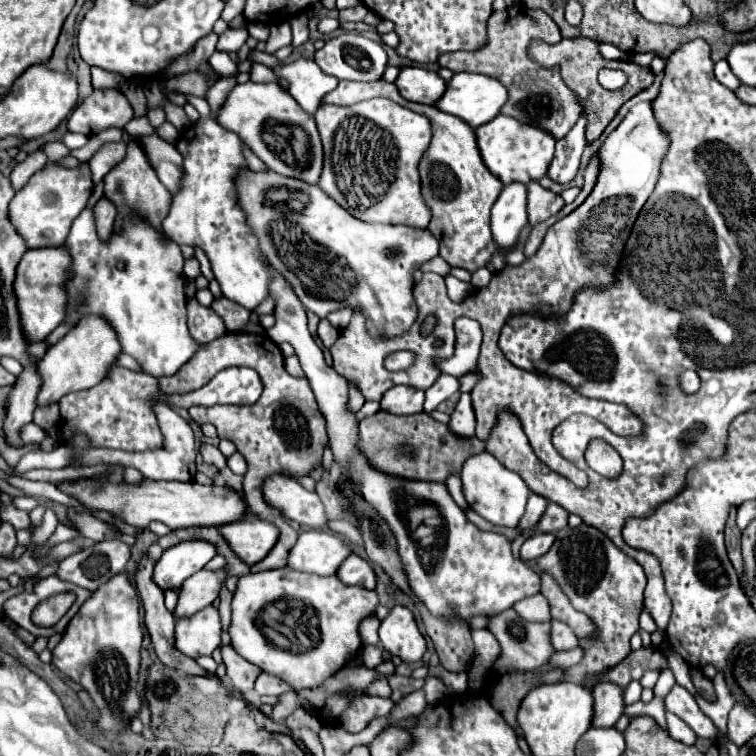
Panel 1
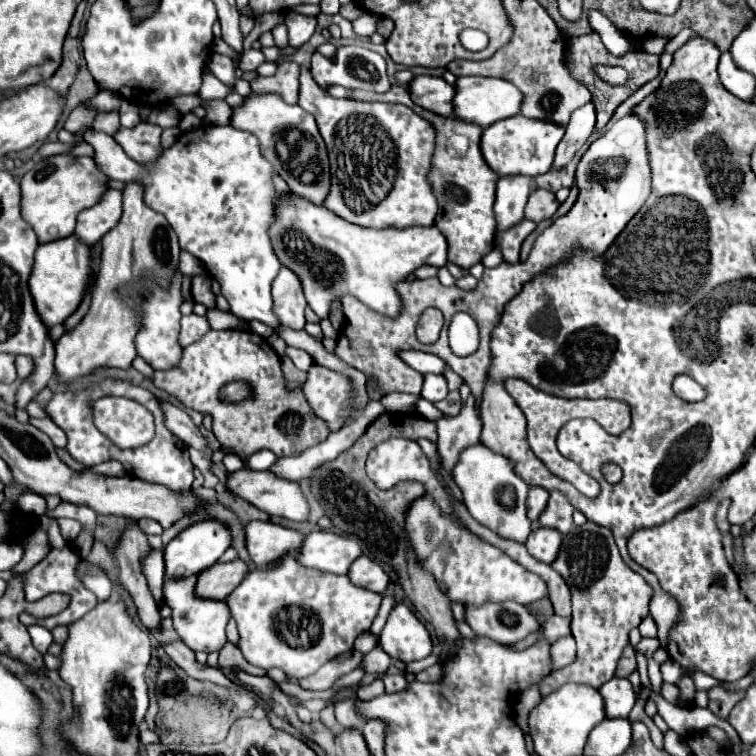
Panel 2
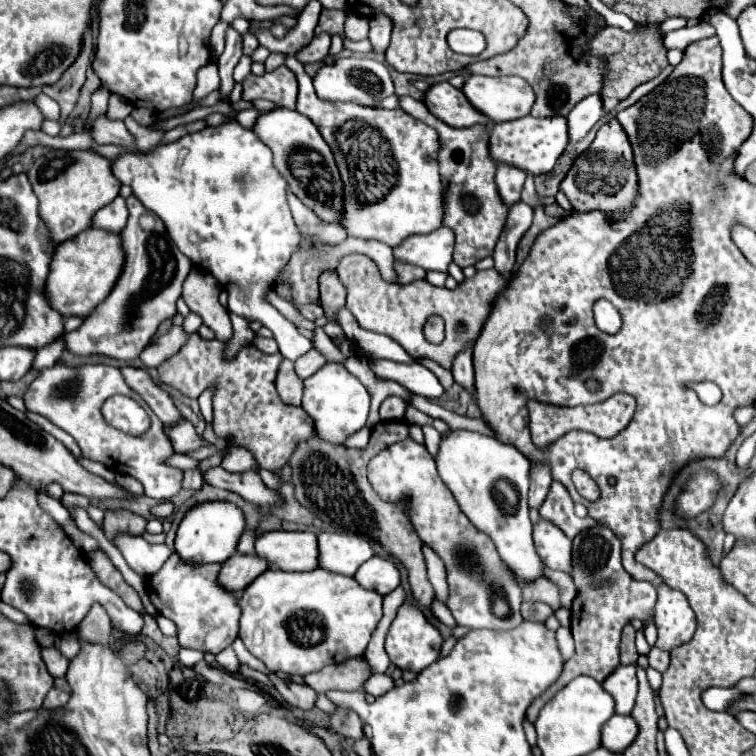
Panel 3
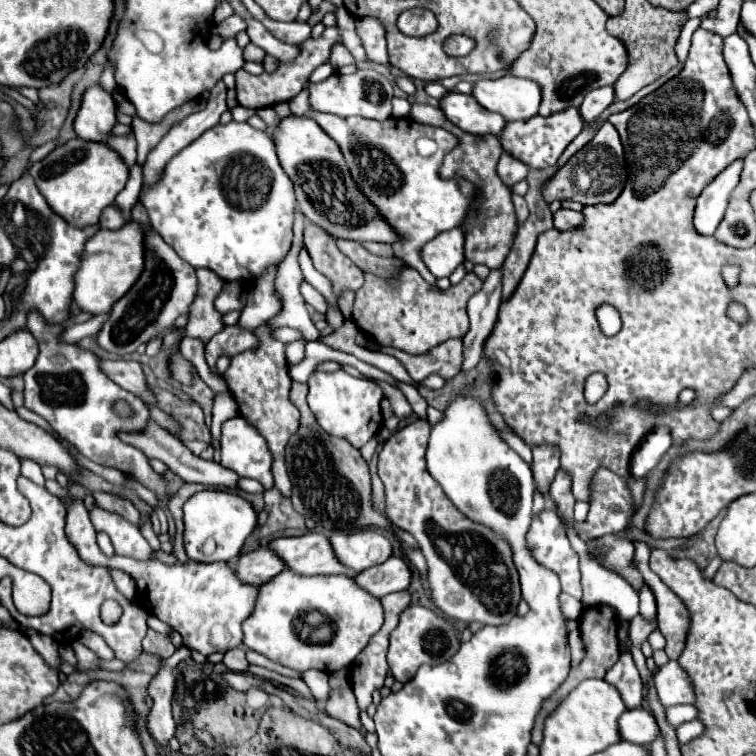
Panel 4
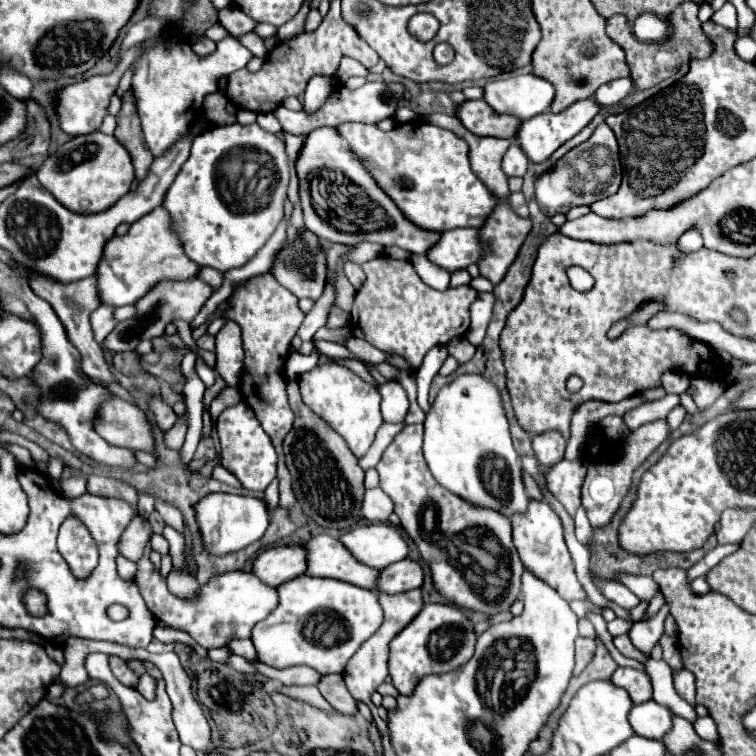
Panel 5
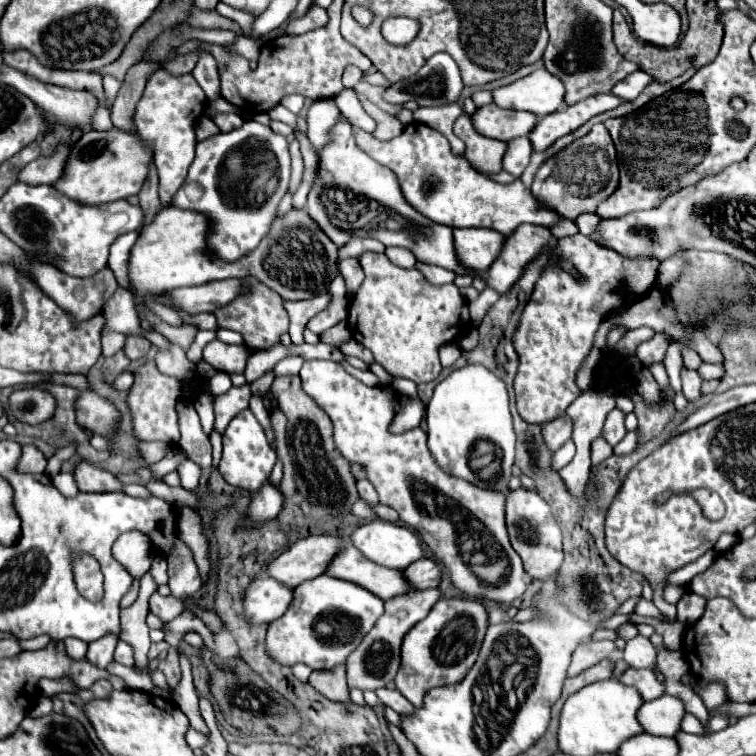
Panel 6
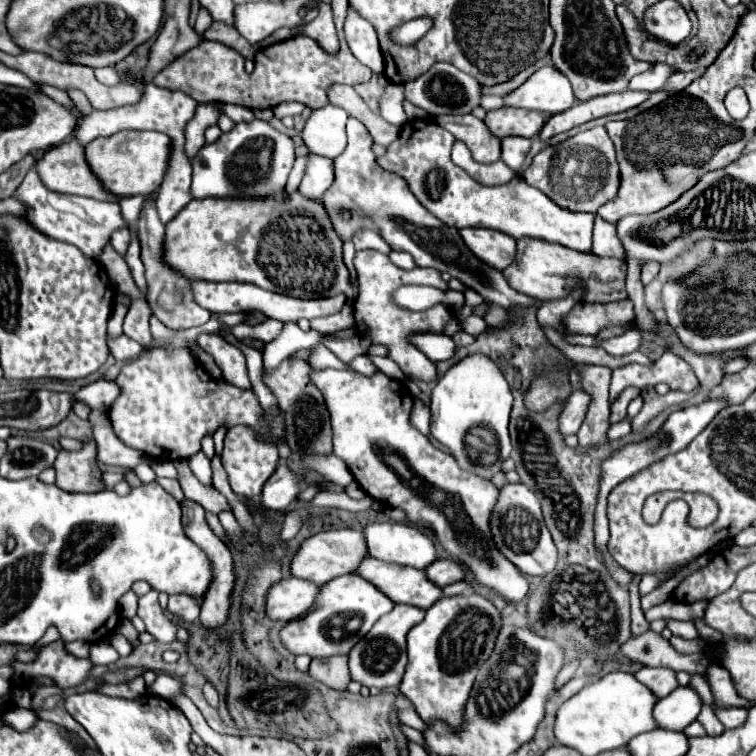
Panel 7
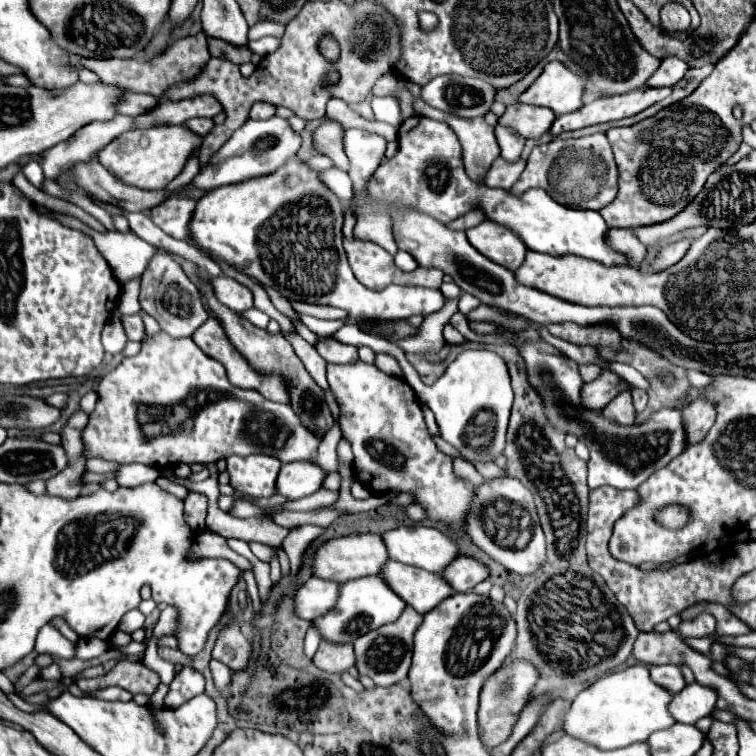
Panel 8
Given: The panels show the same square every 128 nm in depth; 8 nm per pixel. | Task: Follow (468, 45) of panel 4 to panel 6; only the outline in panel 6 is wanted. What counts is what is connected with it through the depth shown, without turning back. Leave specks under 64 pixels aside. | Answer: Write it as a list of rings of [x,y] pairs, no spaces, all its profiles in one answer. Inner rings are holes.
[[[438,52],[422,66],[422,70],[418,74],[386,88],[384,98],[392,104],[404,104],[404,102],[416,100],[420,106],[446,106],[446,104],[458,102],[462,96],[462,90],[464,90],[464,82],[462,82],[456,62],[446,52]]]

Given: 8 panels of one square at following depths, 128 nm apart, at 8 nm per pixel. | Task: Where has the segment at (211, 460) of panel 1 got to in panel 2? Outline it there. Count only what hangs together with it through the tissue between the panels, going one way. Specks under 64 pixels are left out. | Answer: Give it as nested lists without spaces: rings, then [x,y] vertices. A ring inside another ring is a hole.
[[[160,400],[160,408],[164,412],[164,424],[166,428],[170,428],[170,432],[174,432],[176,436],[180,436],[180,440],[184,440],[188,446],[196,448],[196,450],[206,450],[206,438],[202,436],[200,428],[192,422],[192,418],[178,406],[172,406],[166,400]]]

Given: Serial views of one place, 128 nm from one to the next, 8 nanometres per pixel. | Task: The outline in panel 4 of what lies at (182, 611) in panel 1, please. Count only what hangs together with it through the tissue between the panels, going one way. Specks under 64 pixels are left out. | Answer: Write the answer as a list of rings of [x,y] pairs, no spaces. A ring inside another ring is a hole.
[[[268,546],[256,548],[248,554],[240,556],[238,564],[238,578],[242,578],[246,584],[262,586],[270,582],[274,576],[278,576],[282,570],[286,570],[286,564],[282,558]]]

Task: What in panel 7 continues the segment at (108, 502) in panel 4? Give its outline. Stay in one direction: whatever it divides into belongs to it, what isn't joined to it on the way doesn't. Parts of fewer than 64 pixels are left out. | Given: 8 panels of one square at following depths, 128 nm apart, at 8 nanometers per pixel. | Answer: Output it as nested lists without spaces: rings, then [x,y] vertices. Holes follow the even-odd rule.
[[[84,440],[80,450],[60,450],[56,458],[56,486],[66,492],[100,492],[102,472],[96,464],[96,442]]]

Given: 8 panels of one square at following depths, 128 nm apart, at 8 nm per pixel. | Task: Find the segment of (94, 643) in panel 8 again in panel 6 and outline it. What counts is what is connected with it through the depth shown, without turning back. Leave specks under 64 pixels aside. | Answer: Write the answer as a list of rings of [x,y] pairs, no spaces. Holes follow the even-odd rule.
[[[110,662],[110,664],[106,666],[106,670],[108,670],[110,674],[114,674],[114,676],[124,678],[124,682],[128,684],[128,688],[132,688],[132,690],[144,690],[144,692],[150,692],[150,690],[154,688],[152,678],[150,678],[148,674],[136,674],[134,668],[122,666],[122,664],[118,664],[118,662]]]

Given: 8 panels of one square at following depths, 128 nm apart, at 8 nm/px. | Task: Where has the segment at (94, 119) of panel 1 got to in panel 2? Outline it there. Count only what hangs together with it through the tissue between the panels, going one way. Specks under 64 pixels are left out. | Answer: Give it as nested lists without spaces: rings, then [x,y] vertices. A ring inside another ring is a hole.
[[[80,104],[80,106],[68,116],[68,120],[64,122],[64,128],[66,128],[68,132],[76,132],[76,130],[80,130],[80,128],[84,128],[84,126],[90,126],[92,120],[96,118],[96,114],[98,114],[98,112],[86,110],[86,108]]]

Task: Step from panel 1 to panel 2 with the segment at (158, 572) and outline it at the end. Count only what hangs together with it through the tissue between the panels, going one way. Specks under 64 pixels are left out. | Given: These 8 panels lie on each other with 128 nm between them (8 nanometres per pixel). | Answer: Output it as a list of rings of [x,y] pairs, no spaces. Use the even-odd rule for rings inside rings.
[[[200,520],[192,526],[184,528],[166,548],[164,548],[164,560],[166,560],[166,576],[170,578],[186,578],[196,572],[202,572],[218,562],[218,558],[228,550],[232,542],[232,534],[228,526],[220,520]]]

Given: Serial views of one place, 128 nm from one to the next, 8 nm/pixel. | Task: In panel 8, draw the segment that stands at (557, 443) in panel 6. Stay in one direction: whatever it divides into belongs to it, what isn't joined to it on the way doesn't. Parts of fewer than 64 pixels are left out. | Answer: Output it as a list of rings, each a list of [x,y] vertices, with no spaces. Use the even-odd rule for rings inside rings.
[[[602,370],[602,374],[594,380],[584,384],[582,388],[582,404],[592,410],[602,410],[614,396],[620,392],[630,392],[632,384],[620,378],[610,370]]]

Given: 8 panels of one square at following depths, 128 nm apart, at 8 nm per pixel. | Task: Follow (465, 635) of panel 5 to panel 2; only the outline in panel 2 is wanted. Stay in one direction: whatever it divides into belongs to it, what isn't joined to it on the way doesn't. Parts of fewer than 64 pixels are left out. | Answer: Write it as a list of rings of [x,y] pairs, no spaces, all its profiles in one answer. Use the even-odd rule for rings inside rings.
[[[398,604],[380,634],[380,646],[390,658],[408,664],[432,652],[432,638],[416,614],[408,606]]]

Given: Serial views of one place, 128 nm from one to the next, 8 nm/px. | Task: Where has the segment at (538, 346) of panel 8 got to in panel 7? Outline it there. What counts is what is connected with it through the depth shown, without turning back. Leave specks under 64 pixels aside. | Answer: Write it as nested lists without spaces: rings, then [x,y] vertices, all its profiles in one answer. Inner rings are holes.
[[[710,400],[710,402],[702,402],[702,404],[698,404],[698,406],[680,408],[680,410],[672,412],[672,414],[666,418],[666,422],[662,424],[662,428],[660,428],[654,436],[650,436],[650,438],[646,438],[646,440],[642,440],[642,442],[624,444],[622,448],[614,450],[614,452],[608,456],[608,460],[602,462],[600,488],[598,488],[598,506],[596,506],[594,517],[595,546],[603,557],[604,564],[611,576],[620,585],[628,586],[633,581],[634,575],[622,568],[612,556],[610,556],[607,549],[607,543],[610,537],[609,522],[606,512],[606,498],[608,498],[608,494],[610,494],[618,484],[622,484],[624,480],[628,480],[628,478],[632,478],[634,474],[642,472],[642,470],[648,468],[650,464],[662,460],[662,458],[666,458],[666,456],[670,456],[670,454],[676,454],[676,452],[684,450],[684,448],[686,448],[686,446],[688,446],[688,444],[690,444],[690,442],[692,442],[692,440],[694,440],[694,438],[696,438],[710,422],[712,422],[712,418],[714,418],[724,406],[726,406],[726,404],[720,402],[720,400]]]

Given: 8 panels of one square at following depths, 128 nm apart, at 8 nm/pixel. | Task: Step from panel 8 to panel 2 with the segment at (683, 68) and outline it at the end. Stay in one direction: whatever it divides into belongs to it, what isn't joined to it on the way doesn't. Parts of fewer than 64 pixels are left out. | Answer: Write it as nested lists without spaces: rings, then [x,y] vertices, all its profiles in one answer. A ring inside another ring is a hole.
[[[588,102],[582,108],[572,112],[570,122],[566,124],[566,134],[564,134],[562,142],[556,148],[554,168],[562,168],[562,166],[566,166],[572,160],[576,150],[580,150],[582,144],[594,132],[594,124],[596,124],[596,112],[594,112],[594,104],[592,102]]]

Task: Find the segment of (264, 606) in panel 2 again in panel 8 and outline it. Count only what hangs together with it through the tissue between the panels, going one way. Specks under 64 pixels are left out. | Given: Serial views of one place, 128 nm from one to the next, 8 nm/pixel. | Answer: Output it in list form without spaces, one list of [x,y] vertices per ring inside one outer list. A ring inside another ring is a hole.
[[[382,574],[364,576],[364,578],[350,580],[350,582],[342,584],[338,604],[326,616],[320,616],[312,624],[320,628],[322,638],[328,642],[340,642],[340,644],[342,642],[354,642],[358,636],[398,620],[398,616],[402,614],[404,608],[406,608],[406,602],[386,584]]]

